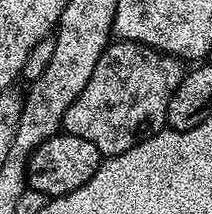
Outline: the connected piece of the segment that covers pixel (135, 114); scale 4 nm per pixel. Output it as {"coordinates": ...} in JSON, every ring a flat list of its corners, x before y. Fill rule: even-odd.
{"coordinates":[[113,40,104,48,102,59,98,59,94,75,90,75,90,83,86,83,82,95,70,103,63,132,94,143,104,157,122,155,122,151,130,151,130,147,167,126,170,95,182,83,185,72,181,58,133,41]]}

